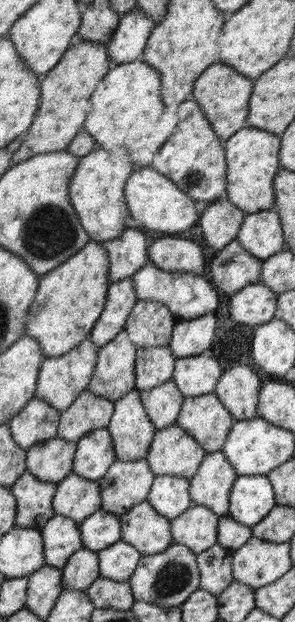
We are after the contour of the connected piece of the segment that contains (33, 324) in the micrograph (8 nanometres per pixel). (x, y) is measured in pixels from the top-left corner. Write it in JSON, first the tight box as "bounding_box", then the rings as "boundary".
{"bounding_box":[25,242,109,358],"boundary":[[[89,242],[58,267],[39,276],[35,300],[28,308],[25,335],[34,338],[46,358],[58,358],[89,338],[107,298],[109,259],[101,242]]]}

